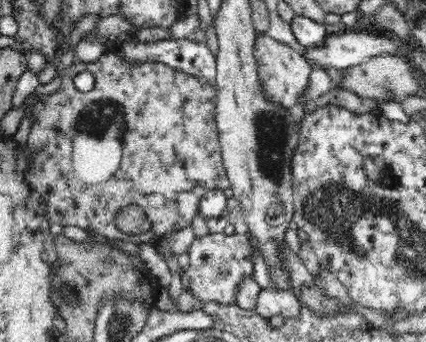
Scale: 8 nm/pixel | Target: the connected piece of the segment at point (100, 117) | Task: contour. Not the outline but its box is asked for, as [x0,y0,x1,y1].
[24,50,230,244]

